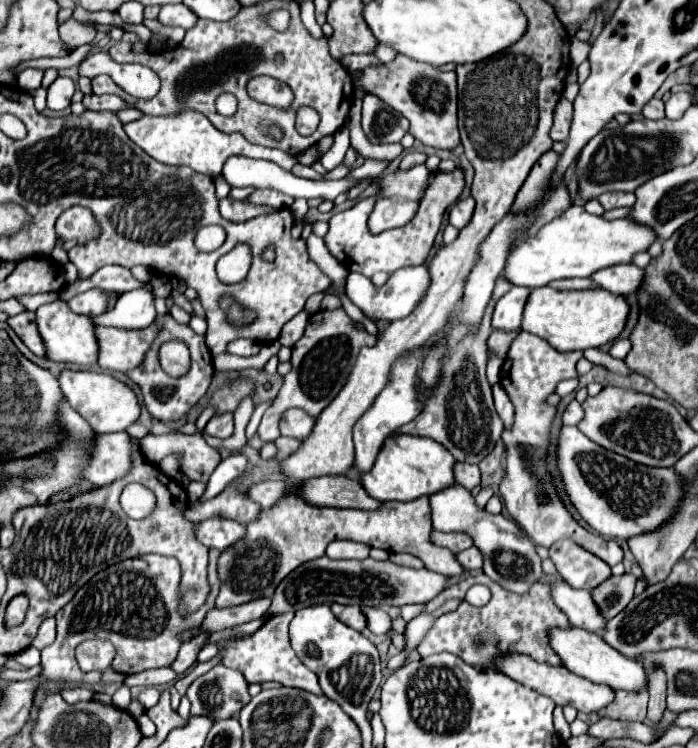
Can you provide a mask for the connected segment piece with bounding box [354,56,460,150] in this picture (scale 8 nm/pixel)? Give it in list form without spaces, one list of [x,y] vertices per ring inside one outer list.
[[[398,56],[394,62],[380,68],[362,70],[362,78],[354,82],[368,94],[380,96],[392,108],[410,120],[410,134],[426,146],[454,150],[460,144],[458,134],[458,88],[456,72],[438,72],[434,66],[416,62],[408,56]]]

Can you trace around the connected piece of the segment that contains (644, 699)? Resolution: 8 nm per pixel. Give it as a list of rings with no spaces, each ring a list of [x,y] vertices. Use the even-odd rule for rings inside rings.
[[[648,678],[646,690],[632,694],[632,692],[620,692],[616,690],[616,700],[604,708],[600,716],[610,716],[624,722],[642,722],[646,718],[646,704],[649,701]]]

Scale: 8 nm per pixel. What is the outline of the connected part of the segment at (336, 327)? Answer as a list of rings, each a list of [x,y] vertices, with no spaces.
[[[342,308],[340,310],[318,310],[316,314],[312,314],[304,330],[304,336],[292,348],[292,370],[284,376],[280,394],[274,398],[270,408],[264,412],[260,428],[258,428],[258,436],[264,442],[276,440],[280,436],[278,426],[280,426],[282,414],[290,408],[302,408],[302,410],[308,410],[308,414],[320,414],[346,384],[356,364],[356,358],[360,354],[360,348],[372,346],[372,344],[376,344],[376,336],[364,330],[356,330],[352,326],[352,320]]]

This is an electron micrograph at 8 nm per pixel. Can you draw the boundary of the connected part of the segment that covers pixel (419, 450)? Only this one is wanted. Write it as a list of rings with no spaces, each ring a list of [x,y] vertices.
[[[396,434],[388,438],[388,442],[384,442],[372,470],[362,476],[362,486],[372,498],[380,502],[384,500],[408,502],[420,496],[432,496],[456,484],[452,466],[454,466],[454,456],[432,438]]]

